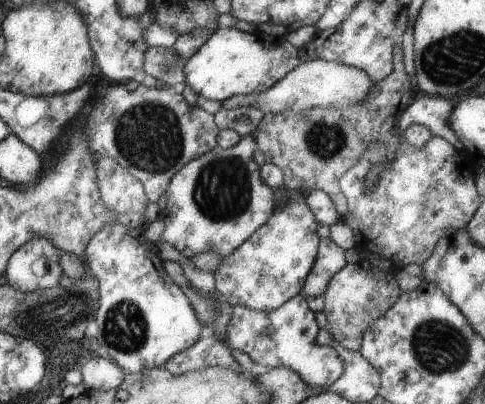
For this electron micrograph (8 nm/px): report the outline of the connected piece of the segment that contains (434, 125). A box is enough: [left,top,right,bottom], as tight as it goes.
[398,96,465,153]

